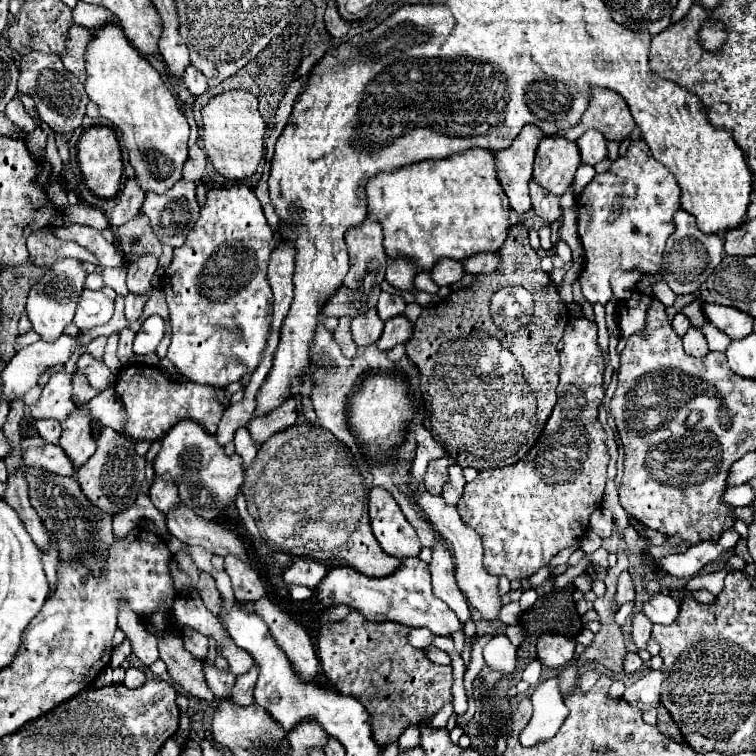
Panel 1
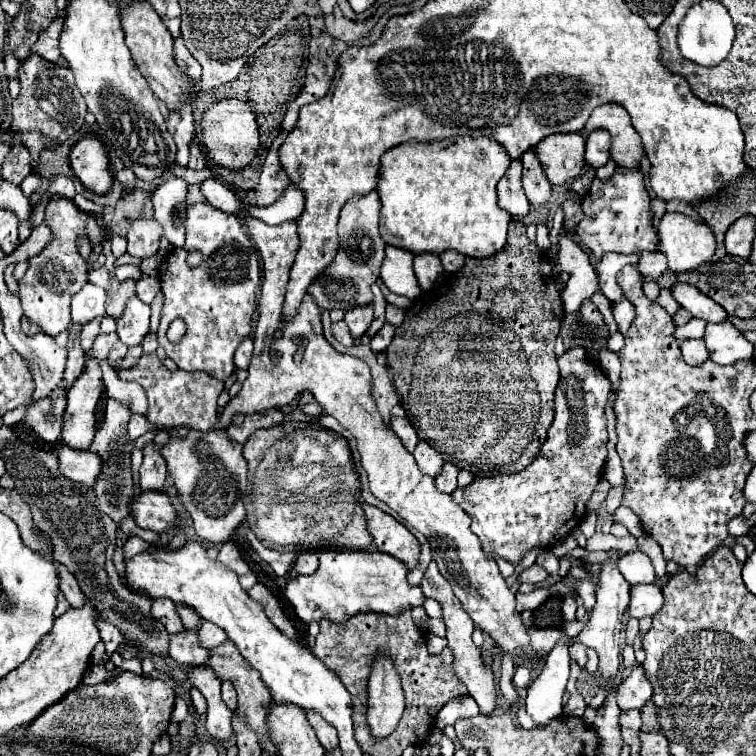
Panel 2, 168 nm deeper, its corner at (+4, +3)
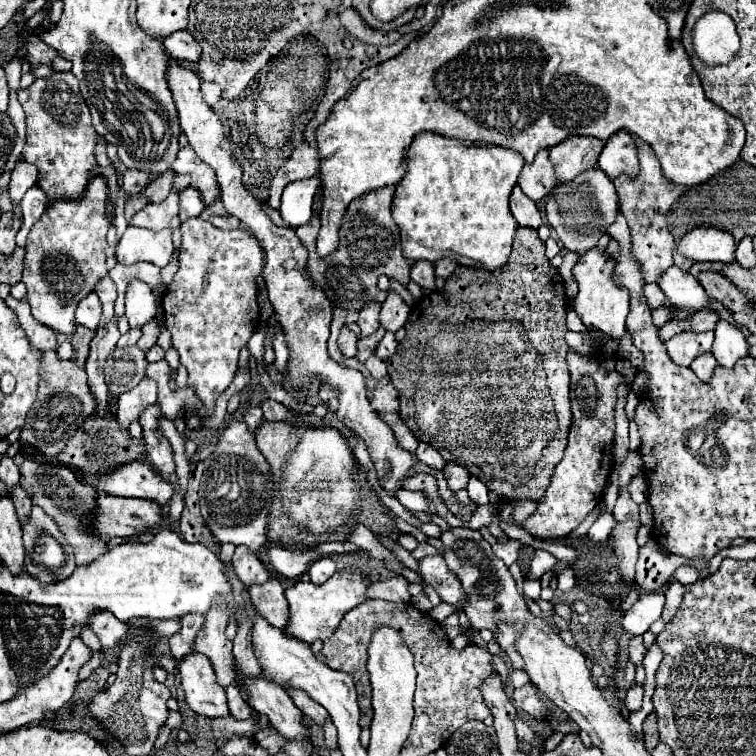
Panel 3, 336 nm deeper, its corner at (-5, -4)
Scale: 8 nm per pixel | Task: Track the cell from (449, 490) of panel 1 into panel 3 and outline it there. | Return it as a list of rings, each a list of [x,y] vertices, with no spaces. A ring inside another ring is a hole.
[[[447,463],[445,469],[443,469],[443,473],[445,473],[447,485],[449,485],[449,489],[451,489],[453,493],[465,489],[467,483],[469,483],[469,473],[467,473],[467,469],[463,469],[463,467],[457,465],[457,463]]]

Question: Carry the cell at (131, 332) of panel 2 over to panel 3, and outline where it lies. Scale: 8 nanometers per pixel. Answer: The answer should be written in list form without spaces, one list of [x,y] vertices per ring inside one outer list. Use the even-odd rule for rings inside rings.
[[[131,281],[127,295],[125,295],[125,317],[131,325],[131,329],[141,329],[147,321],[153,319],[157,311],[157,301],[151,293],[151,287],[141,281]]]

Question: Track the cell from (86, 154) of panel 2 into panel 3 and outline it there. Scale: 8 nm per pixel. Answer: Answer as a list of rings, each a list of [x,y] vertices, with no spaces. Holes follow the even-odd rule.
[[[97,175],[89,181],[85,195],[81,199],[75,201],[67,201],[67,199],[59,199],[53,201],[47,209],[47,213],[43,213],[43,217],[31,227],[29,237],[27,237],[27,245],[25,245],[25,269],[23,269],[23,283],[27,285],[27,301],[31,305],[31,313],[33,317],[51,327],[57,333],[63,335],[75,335],[75,309],[77,303],[89,295],[95,287],[95,283],[105,277],[109,271],[105,267],[105,235],[107,229],[111,227],[109,219],[107,219],[107,179],[103,175]]]

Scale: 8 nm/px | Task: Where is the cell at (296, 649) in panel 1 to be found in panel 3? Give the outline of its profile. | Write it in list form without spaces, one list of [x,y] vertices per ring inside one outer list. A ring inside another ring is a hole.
[[[269,579],[263,585],[253,585],[249,587],[251,601],[259,609],[259,613],[279,629],[287,627],[289,621],[289,605],[285,599],[285,591],[277,579]]]

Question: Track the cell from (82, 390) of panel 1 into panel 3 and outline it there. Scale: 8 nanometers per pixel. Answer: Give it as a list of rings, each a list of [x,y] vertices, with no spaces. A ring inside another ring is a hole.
[[[77,325],[77,333],[71,337],[71,343],[73,343],[73,349],[75,349],[75,353],[73,353],[73,363],[79,365],[81,369],[83,369],[83,365],[85,365],[85,359],[87,359],[87,353],[89,353],[89,343],[91,343],[93,335],[95,335],[95,333],[93,333],[93,331],[87,331],[87,327]]]

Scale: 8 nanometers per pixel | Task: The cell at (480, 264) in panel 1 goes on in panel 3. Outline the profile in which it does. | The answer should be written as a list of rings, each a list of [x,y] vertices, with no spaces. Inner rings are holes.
[[[439,259],[435,263],[435,275],[443,277],[443,279],[447,279],[455,269],[457,269],[457,263],[453,259]]]

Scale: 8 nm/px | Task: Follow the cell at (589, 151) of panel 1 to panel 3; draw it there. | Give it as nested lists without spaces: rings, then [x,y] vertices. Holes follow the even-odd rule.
[[[617,131],[601,151],[599,167],[611,177],[619,177],[621,173],[637,173],[637,149],[635,141],[627,131]]]

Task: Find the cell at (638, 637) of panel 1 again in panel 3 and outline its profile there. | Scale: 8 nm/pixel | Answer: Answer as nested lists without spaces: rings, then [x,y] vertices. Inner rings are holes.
[[[639,635],[629,641],[629,661],[633,665],[639,665],[643,661],[643,657],[645,657],[645,647],[643,647],[643,637]]]

